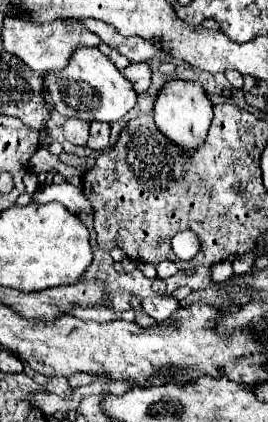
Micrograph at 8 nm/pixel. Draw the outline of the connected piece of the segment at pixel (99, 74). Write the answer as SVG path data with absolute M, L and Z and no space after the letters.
M97 48L75 50L75 54L71 56L71 66L67 66L67 70L61 70L59 74L45 76L43 86L51 94L53 108L61 116L81 118L89 122L99 120L107 124L123 120L129 114L129 110L135 108L139 96L131 82Z

